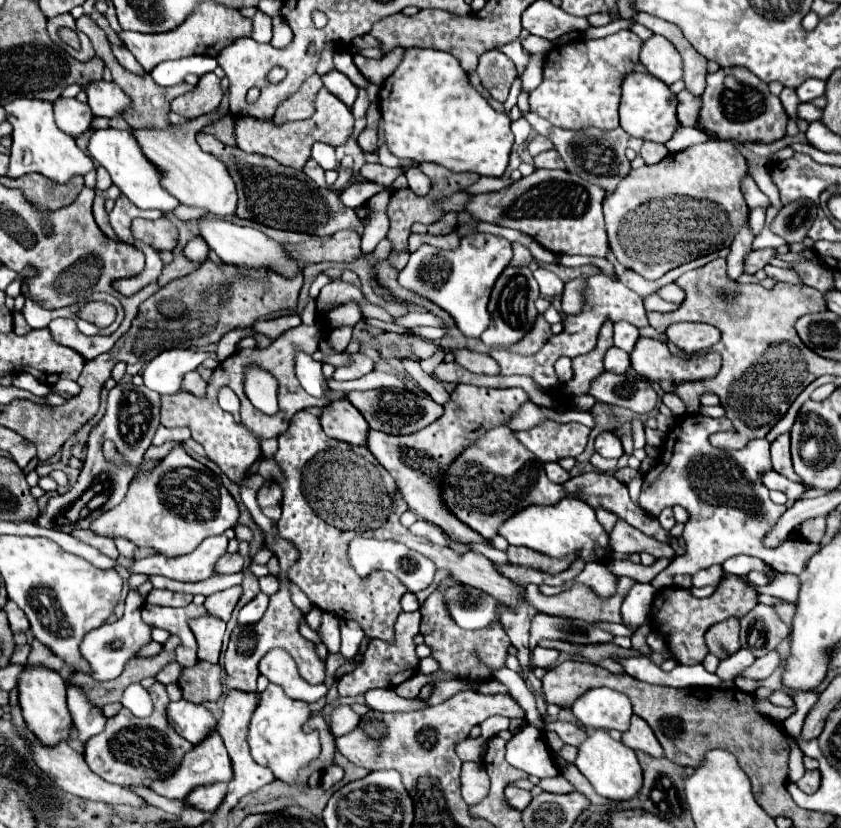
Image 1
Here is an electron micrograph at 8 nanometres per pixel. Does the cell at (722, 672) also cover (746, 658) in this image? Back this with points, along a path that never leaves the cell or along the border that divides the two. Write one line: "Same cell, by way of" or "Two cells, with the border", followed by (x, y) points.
Same cell, by way of (734, 662)

